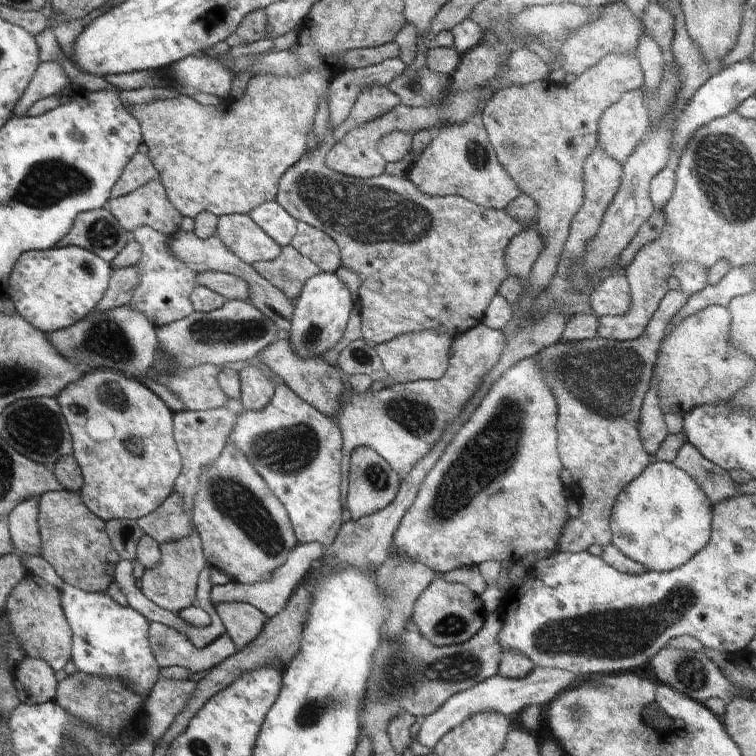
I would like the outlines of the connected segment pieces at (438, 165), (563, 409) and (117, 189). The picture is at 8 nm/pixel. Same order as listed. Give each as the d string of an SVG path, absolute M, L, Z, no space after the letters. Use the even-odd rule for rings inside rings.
M479 114L472 116L472 120L466 120L466 124L440 127L435 131L432 142L418 155L406 178L428 196L456 194L483 208L495 210L505 210L522 194L518 184L495 156Z
M680 258L680 260L676 260L676 262L672 264L672 276L675 280L678 280L679 288L666 292L666 296L662 298L658 309L654 312L654 315L652 316L650 322L648 322L646 330L644 330L644 332L642 332L642 334L640 334L640 336L638 336L638 338L635 340L619 342L607 340L601 337L592 338L592 340L578 340L578 342L565 342L560 340L559 342L556 342L556 344L550 344L548 348L542 348L542 350L538 352L538 355L534 356L534 360L537 360L538 362L538 368L542 368L542 372L544 372L544 376L542 376L542 378L544 378L544 380L546 380L546 384L550 386L550 392L553 392L554 400L556 400L558 416L556 424L558 436L557 452L563 468L568 470L572 476L570 490L572 492L572 498L580 506L581 512L581 515L578 516L578 518L569 517L568 520L566 520L566 526L564 526L564 530L562 530L562 534L560 534L560 538L558 538L557 548L559 552L584 552L587 551L588 548L593 544L594 546L596 546L596 544L604 546L611 543L611 531L609 524L612 517L612 508L614 507L618 494L620 494L620 492L624 490L624 488L630 484L634 478L640 476L640 474L642 474L642 472L644 472L644 470L646 470L650 464L656 462L655 456L648 455L644 451L644 448L642 448L642 444L640 442L638 424L640 423L640 412L643 406L643 401L646 397L646 394L648 393L650 380L653 378L653 369L656 363L656 358L659 349L661 348L661 343L666 337L666 328L668 328L670 320L672 320L672 318L674 318L674 316L676 316L676 314L678 314L678 312L680 312L680 310L686 306L686 302L690 300L690 296L694 296L694 294L706 288L708 285L709 270L706 270L706 268L704 268L704 264L698 264L698 262L692 262L692 260L682 260L682 258Z
M134 154L130 162L126 164L124 171L110 192L111 197L117 198L131 194L134 190L141 188L150 180L158 180L158 170L154 168L148 154Z

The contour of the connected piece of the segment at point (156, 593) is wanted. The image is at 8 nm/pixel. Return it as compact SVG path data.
M196 531L192 532L192 536L186 536L182 540L166 542L163 546L163 555L160 566L144 570L144 576L137 584L150 602L154 602L163 610L177 614L186 608L193 607L199 574L208 565Z

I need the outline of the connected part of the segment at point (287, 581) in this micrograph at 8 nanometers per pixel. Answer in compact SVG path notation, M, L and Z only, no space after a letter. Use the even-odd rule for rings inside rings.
M300 543L292 548L286 563L278 566L278 569L274 570L274 573L270 576L270 580L266 580L266 582L242 584L242 582L234 582L234 580L217 581L210 592L212 606L224 603L247 603L264 612L268 619L273 618L278 612L284 610L284 606L288 603L298 584L301 584L307 575L316 568L315 566L319 565L324 557L322 548L323 546L318 543Z

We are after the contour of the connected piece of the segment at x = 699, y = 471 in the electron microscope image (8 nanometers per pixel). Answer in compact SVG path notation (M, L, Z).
M689 442L678 450L673 464L700 486L700 490L704 492L712 506L722 500L743 495L742 492L737 491L739 484L732 480L728 471L706 460Z

